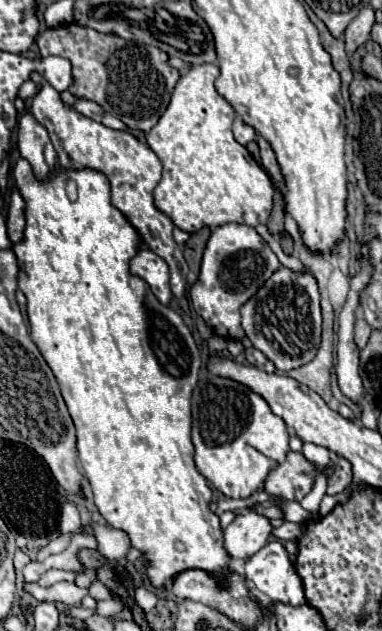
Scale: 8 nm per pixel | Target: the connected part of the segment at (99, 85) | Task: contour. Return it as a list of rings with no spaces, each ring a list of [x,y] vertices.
[[[76,23],[46,29],[38,35],[36,43],[42,57],[58,55],[72,63],[72,85],[68,91],[76,99],[98,103],[110,115],[120,117],[120,121],[130,131],[138,129],[148,133],[158,123],[160,115],[170,103],[174,85],[180,79],[180,73],[166,63],[168,55],[160,49],[120,37],[110,37]]]

